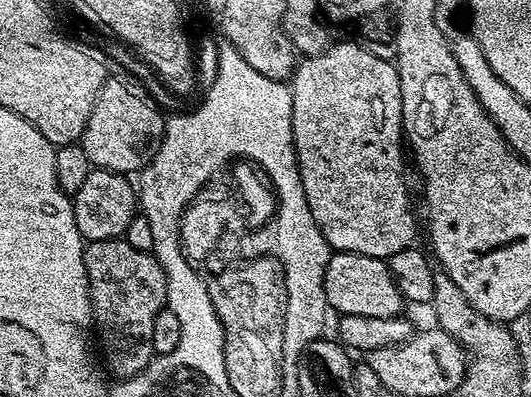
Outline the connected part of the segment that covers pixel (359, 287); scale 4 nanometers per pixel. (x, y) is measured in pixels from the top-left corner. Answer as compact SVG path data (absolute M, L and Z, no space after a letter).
M331 252L330 262L324 271L324 295L327 306L335 309L335 314L364 315L377 319L388 319L399 316L403 312L404 302L400 295L400 287L396 287L396 279L390 271L389 264L381 257L369 257L359 253Z

